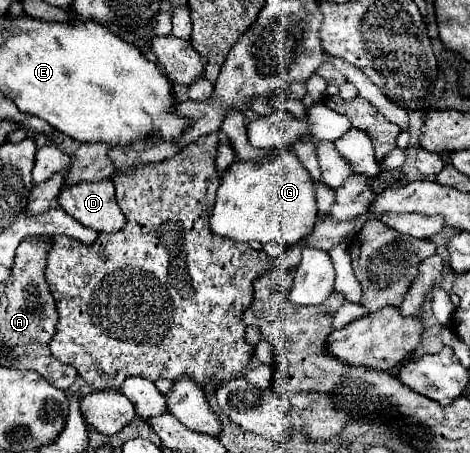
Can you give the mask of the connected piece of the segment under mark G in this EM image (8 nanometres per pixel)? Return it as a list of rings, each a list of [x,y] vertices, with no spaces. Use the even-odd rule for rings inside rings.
[[[283,149],[275,159],[233,163],[221,177],[209,223],[211,229],[223,237],[253,239],[259,243],[275,241],[291,247],[313,231],[317,219],[313,179],[297,155]]]

